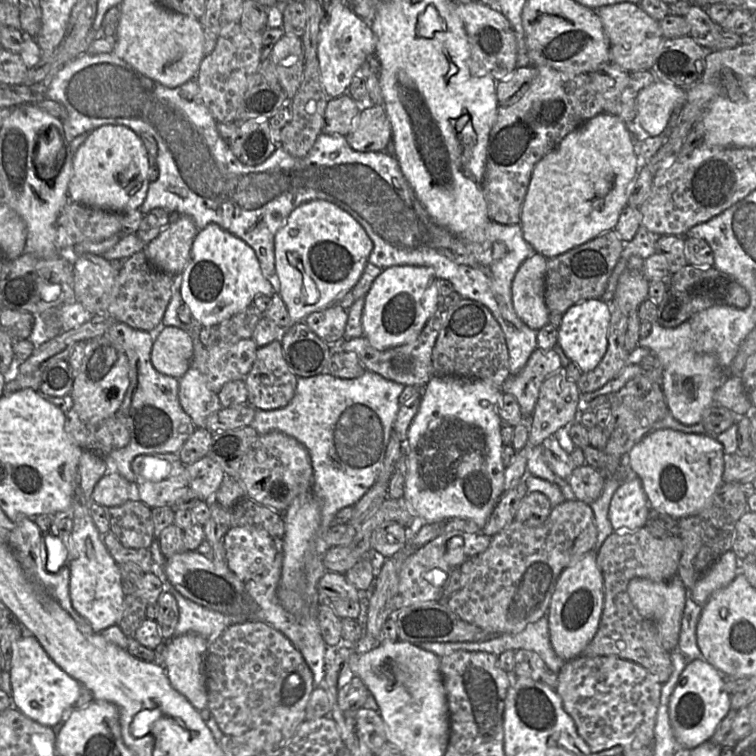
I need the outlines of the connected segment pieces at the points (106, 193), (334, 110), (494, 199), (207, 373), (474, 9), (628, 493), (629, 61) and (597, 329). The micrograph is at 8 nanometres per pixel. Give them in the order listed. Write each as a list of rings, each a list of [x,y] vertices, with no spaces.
[[[104,125],[91,131],[74,154],[67,193],[78,204],[126,214],[144,202],[149,168],[150,158],[138,134],[124,125]]]
[[[348,93],[331,98],[326,106],[322,132],[347,136],[353,130],[360,111],[360,103]]]
[[[548,66],[533,67],[535,76],[528,90],[511,106],[498,107],[497,119],[489,136],[483,192],[490,220],[501,225],[520,224],[522,204],[535,165],[554,150],[566,135],[592,117],[603,113],[588,74],[568,75]]]
[[[252,338],[241,339],[235,343],[225,343],[218,340],[213,345],[206,347],[206,362],[203,366],[203,372],[199,371],[204,375],[208,388],[218,393],[227,382],[244,379],[252,367],[257,349],[258,346]]]
[[[479,2],[457,3],[457,13],[463,21],[470,45],[469,67],[478,77],[489,76],[495,81],[503,81],[516,67],[517,44],[513,28],[498,9],[492,9]]]
[[[635,476],[621,484],[609,506],[609,520],[616,533],[627,533],[645,527],[650,504],[641,480]]]
[[[622,2],[594,9],[609,42],[609,59],[627,72],[650,70],[664,39],[659,21],[651,18],[638,4]]]
[[[589,299],[577,303],[562,315],[562,322],[558,328],[558,344],[583,373],[594,370],[607,351],[610,319],[610,304],[602,299]]]

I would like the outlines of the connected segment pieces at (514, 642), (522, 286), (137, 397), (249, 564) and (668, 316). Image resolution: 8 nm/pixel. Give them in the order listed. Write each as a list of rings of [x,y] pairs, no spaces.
[[[547,615],[528,624],[518,633],[499,634],[487,641],[421,643],[418,647],[437,655],[439,658],[451,655],[456,651],[486,652],[499,656],[508,650],[532,650],[542,658],[550,670],[557,674],[565,663],[552,647]]]
[[[536,252],[520,265],[512,281],[514,310],[535,331],[549,323],[550,312],[544,297],[546,267],[547,259]]]
[[[123,322],[114,323],[107,330],[107,335],[122,346],[129,362],[129,386],[115,415],[128,429],[130,441],[125,447],[113,450],[106,461],[110,468],[136,486],[132,470],[135,457],[142,454],[177,454],[196,427],[179,403],[179,380],[159,373],[151,362],[154,337],[148,331]]]
[[[231,527],[223,537],[228,568],[243,582],[265,575],[278,553],[278,541],[266,531]]]
[[[687,264],[668,278],[666,294],[658,304],[657,321],[665,328],[674,328],[695,313],[715,305],[745,308],[748,304],[748,292],[730,275],[714,266],[699,267]]]

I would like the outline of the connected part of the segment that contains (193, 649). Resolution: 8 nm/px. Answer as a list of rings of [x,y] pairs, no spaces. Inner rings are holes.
[[[187,633],[166,640],[162,647],[155,649],[157,662],[165,669],[171,686],[183,695],[196,709],[207,707],[207,686],[205,676],[205,659],[208,640],[196,633]]]

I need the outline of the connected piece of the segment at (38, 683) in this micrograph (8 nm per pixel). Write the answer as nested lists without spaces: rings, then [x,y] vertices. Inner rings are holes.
[[[22,636],[14,647],[10,670],[12,703],[16,709],[42,725],[53,727],[79,696],[80,683],[69,676],[46,653],[33,636]]]

